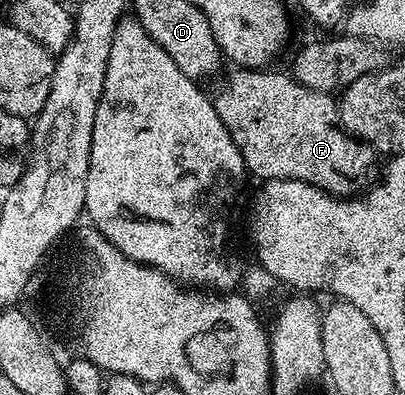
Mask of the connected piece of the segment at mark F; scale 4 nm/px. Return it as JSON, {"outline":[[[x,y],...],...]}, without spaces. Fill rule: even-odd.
{"outline":[[[240,67],[234,68],[232,70],[234,73],[230,75],[229,78],[226,79],[225,82],[222,83],[221,86],[217,89],[217,94],[214,92],[212,94],[211,100],[213,102],[213,106],[215,107],[215,111],[219,115],[219,119],[223,119],[223,127],[227,127],[227,131],[231,135],[231,139],[235,139],[235,147],[239,147],[239,155],[243,155],[243,163],[245,164],[246,170],[250,174],[253,173],[257,177],[261,177],[260,180],[262,182],[266,181],[278,181],[279,179],[291,179],[292,181],[306,181],[307,183],[311,183],[315,187],[319,187],[322,189],[325,193],[332,193],[334,197],[351,197],[354,195],[361,195],[364,194],[365,190],[370,188],[378,180],[379,177],[379,165],[377,169],[377,160],[379,160],[379,154],[376,149],[373,148],[373,146],[368,145],[366,141],[359,141],[356,137],[353,136],[352,133],[345,132],[344,129],[341,128],[340,124],[338,124],[339,121],[339,105],[336,100],[330,94],[324,93],[323,91],[319,91],[318,89],[312,89],[311,87],[307,87],[303,83],[299,83],[296,81],[296,79],[291,76],[288,72],[285,73],[269,73],[273,71],[266,71],[265,69],[243,69]]]}

